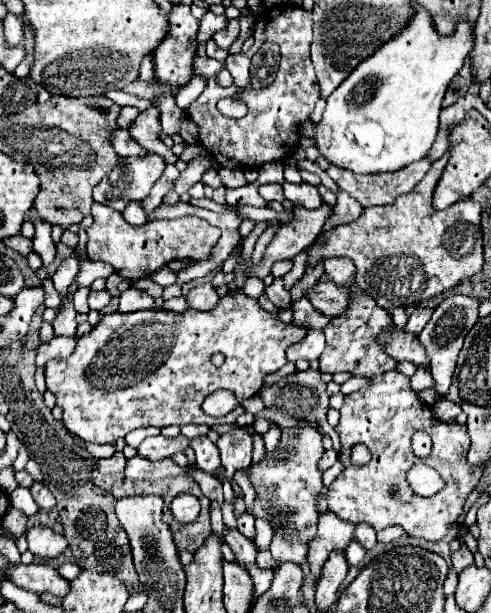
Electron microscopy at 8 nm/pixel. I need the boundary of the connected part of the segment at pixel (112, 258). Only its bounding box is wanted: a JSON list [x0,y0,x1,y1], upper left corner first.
[86,202,220,280]

